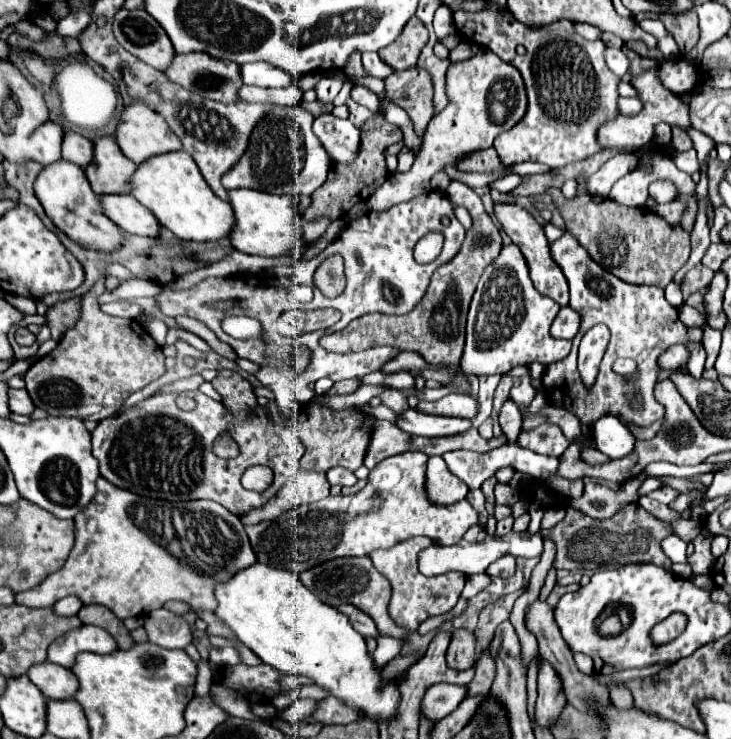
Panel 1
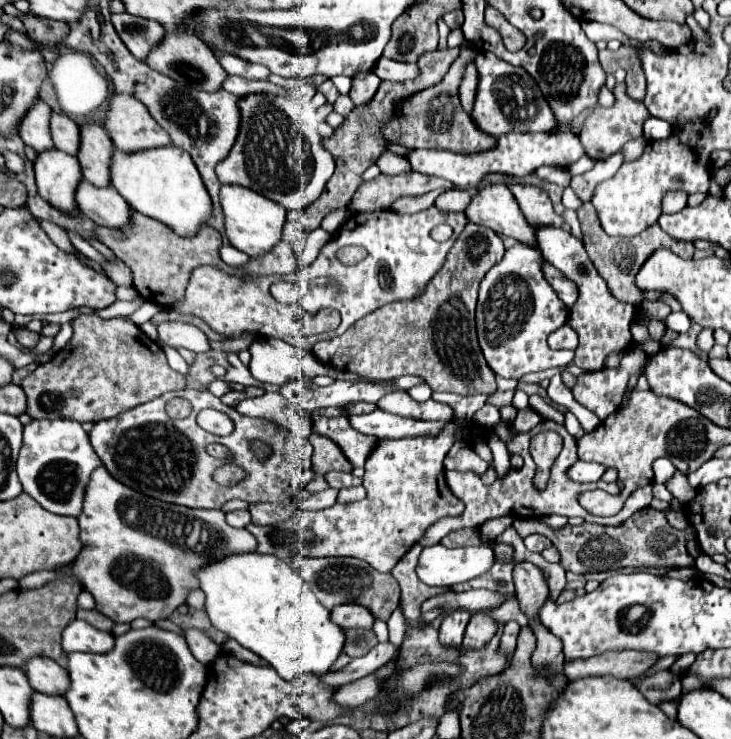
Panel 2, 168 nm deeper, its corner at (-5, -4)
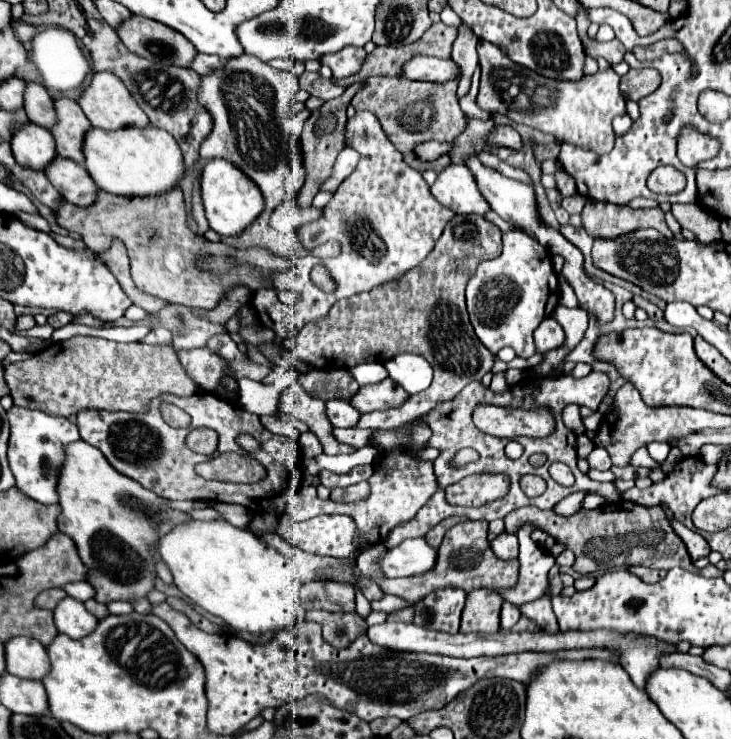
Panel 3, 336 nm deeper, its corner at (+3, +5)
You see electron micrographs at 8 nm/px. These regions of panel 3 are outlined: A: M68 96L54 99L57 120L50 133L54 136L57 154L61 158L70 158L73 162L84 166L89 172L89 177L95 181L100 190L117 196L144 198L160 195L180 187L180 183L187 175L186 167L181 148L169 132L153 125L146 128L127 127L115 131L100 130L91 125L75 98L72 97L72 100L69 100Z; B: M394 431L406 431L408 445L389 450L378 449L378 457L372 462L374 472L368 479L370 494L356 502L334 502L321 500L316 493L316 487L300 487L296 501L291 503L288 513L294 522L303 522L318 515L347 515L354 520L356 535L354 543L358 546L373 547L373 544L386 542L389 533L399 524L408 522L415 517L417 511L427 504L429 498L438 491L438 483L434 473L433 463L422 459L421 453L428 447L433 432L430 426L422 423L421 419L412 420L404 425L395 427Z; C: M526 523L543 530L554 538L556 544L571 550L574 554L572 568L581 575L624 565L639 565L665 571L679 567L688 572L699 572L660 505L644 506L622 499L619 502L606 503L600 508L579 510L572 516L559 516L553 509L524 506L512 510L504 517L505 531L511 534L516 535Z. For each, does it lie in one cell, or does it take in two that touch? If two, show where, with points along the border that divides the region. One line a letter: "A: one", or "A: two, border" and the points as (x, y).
A: two, border (94, 127), (91, 127), (84, 136), (84, 165)
B: one
C: one

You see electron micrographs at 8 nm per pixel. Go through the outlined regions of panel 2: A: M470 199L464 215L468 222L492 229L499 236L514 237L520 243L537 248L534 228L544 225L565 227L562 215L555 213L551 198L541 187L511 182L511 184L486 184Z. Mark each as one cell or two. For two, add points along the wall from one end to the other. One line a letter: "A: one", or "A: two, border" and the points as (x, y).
A: two, border (506, 184), (505, 186), (514, 197), (522, 214), (533, 228)

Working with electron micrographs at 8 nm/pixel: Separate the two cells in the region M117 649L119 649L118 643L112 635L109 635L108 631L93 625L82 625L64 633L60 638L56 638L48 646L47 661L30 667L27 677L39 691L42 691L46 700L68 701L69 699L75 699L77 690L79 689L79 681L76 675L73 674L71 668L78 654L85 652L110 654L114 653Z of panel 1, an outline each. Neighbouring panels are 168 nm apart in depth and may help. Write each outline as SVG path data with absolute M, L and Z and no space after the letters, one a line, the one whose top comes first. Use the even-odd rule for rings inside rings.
M82 625L56 638L47 650L49 663L71 669L79 653L114 653L118 643L108 631L93 625Z
M48 660L30 667L27 677L39 691L42 691L46 700L68 701L75 699L79 689L78 678L71 669L49 663Z

